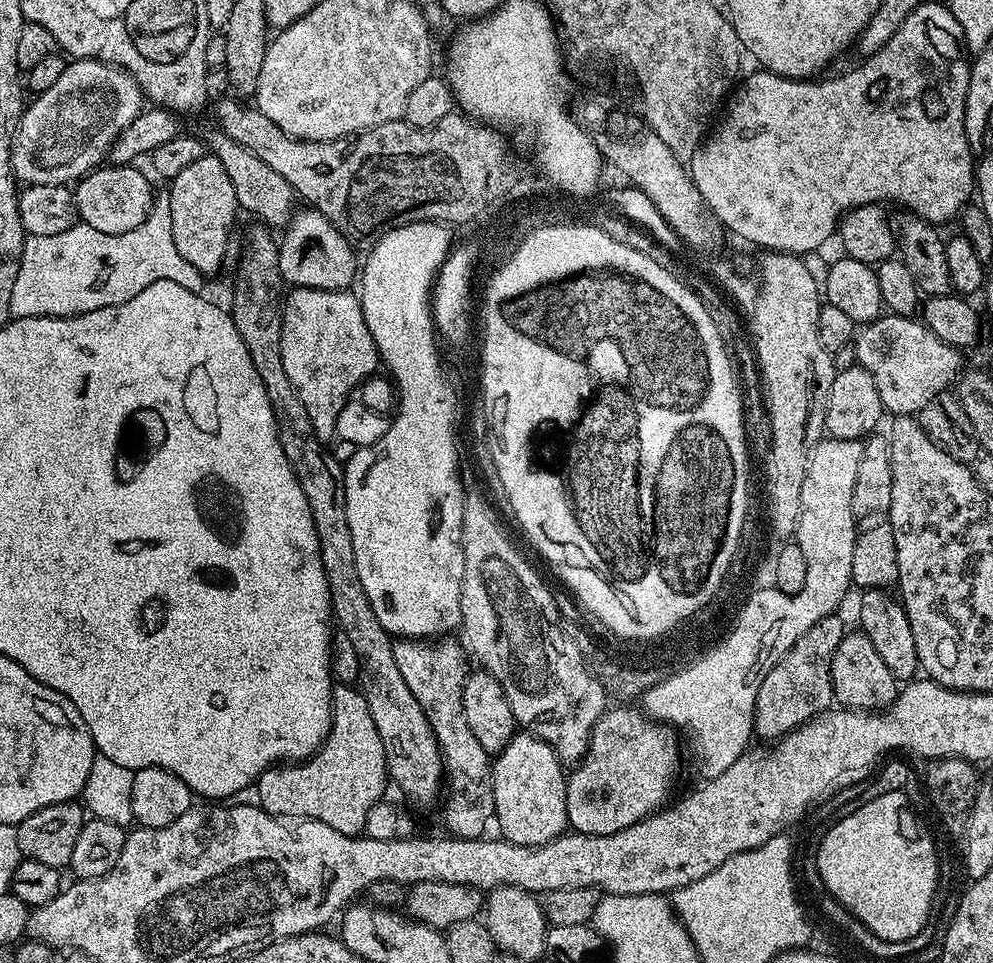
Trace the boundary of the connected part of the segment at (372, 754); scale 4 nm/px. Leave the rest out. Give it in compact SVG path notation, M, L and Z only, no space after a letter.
M336 684L332 690L332 728L328 731L328 736L325 738L323 746L306 760L292 762L287 766L267 768L260 775L259 780L256 781L254 792L260 795L260 800L258 799L259 807L263 808L271 816L277 818L310 818L318 822L326 822L326 826L334 826L334 830L338 830L347 836L359 836L366 826L366 814L370 812L370 806L374 806L380 800L385 799L384 787L389 787L389 784L386 754L382 750L382 738L378 738L378 726L374 726L374 718L370 718L370 706L366 706L366 698L360 692L359 687L350 684Z

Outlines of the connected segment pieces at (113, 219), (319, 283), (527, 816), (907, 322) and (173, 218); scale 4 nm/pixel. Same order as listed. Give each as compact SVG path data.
M101 166L93 168L87 176L74 184L76 215L85 224L102 234L126 234L142 222L152 209L154 191L152 184L136 166Z
M315 210L297 211L288 221L279 237L280 253L278 270L285 285L292 288L317 288L318 290L351 289L358 280L358 260L354 246L337 230L321 212Z
M518 734L506 750L495 757L492 785L496 807L494 821L503 839L518 846L537 848L565 835L568 828L566 768L546 742L531 734Z
M884 314L879 320L863 325L855 337L855 348L855 363L859 367L865 368L874 378L874 384L878 386L878 394L882 398L885 409L896 416L919 414L923 407L940 392L945 391L962 371L961 353L951 344L942 342L942 338L938 338L938 334L934 334L923 322L912 316Z
M206 154L198 158L198 162L186 166L182 174L171 177L170 184L172 189L167 189L166 195L170 198L170 230L174 230L174 246L178 246L178 254L182 254L182 258L186 258L194 270L201 272L205 278L212 278L228 256L228 239L232 236L232 223L238 213L234 182L230 182L226 166L222 166L216 156Z

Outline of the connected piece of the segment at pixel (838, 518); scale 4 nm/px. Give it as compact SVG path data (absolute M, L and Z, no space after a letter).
M821 438L819 442L812 447L812 453L808 459L808 473L804 481L802 481L802 506L798 510L798 522L796 523L796 531L794 533L794 543L800 547L802 555L806 557L806 586L802 586L802 590L798 590L798 594L794 594L793 596L785 592L779 592L774 586L758 589L757 592L745 602L744 609L742 609L737 616L735 613L734 623L727 629L723 639L713 644L699 660L695 660L693 664L683 668L678 674L666 678L666 682L658 682L658 686L654 686L650 689L642 698L643 711L647 713L651 719L661 724L675 726L678 729L679 735L683 737L683 739L684 736L688 739L688 748L692 751L692 764L701 772L701 777L703 777L704 780L713 780L714 778L718 778L718 774L726 774L726 770L730 770L730 766L734 766L734 762L738 762L740 755L743 752L749 751L750 745L748 745L748 743L754 740L754 721L756 719L758 690L762 690L762 682L766 682L766 674L770 674L770 670L774 670L776 663L792 649L794 642L798 642L798 638L802 638L802 634L806 634L806 630L810 630L810 626L814 626L814 622L818 622L822 618L833 615L833 613L839 609L836 607L847 598L848 588L851 589L853 587L850 561L854 558L854 542L856 541L856 533L858 531L858 517L856 517L852 509L852 499L854 498L854 482L858 479L858 462L862 462L863 449L864 446L861 441L833 440L831 438Z

